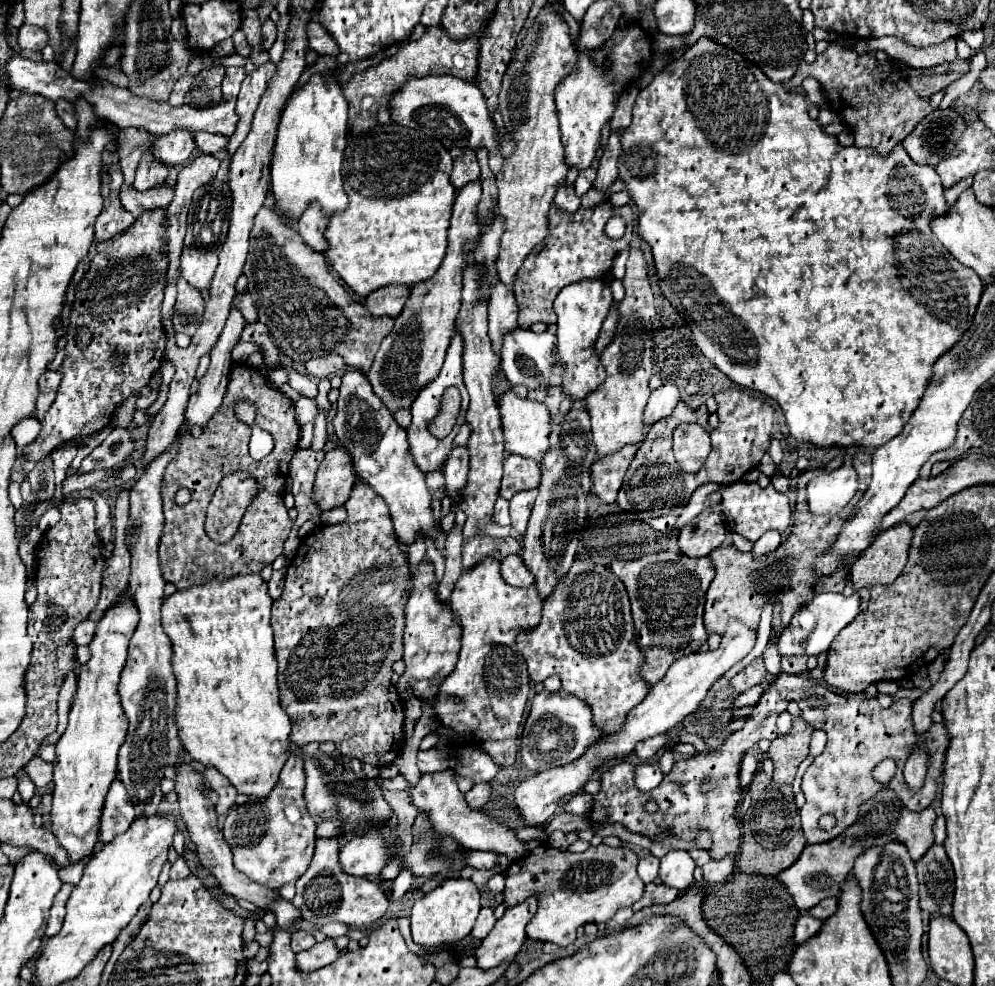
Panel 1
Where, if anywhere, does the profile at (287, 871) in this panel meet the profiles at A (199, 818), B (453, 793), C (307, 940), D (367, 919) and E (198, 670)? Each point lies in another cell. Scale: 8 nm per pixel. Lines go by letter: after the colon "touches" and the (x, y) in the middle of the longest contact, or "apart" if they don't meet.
A: touches (239, 869)
B: apart
C: apart
D: touches (310, 861)
E: touches (275, 783)

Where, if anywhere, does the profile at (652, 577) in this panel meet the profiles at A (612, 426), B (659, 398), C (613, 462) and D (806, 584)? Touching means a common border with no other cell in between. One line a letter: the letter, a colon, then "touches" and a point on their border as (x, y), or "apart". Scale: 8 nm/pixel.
A: apart
B: apart
C: apart
D: touches (706, 592)

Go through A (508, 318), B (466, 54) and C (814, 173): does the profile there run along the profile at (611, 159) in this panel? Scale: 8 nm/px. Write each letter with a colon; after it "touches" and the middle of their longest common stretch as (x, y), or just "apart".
A: apart
B: apart
C: touches (620, 155)

